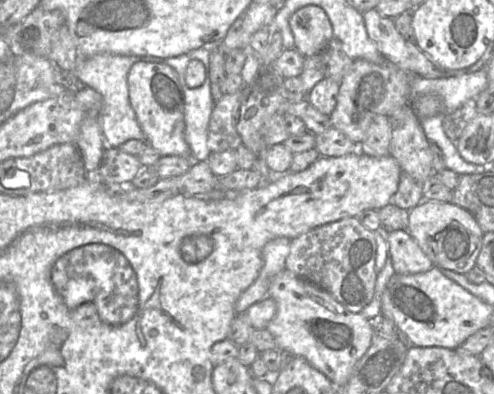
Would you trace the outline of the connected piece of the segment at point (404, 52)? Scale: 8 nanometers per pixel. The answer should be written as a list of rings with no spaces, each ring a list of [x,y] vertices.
[[[376,8],[364,12],[363,20],[368,36],[375,42],[387,62],[427,78],[471,74],[467,73],[466,68],[459,70],[440,68],[415,43],[404,39],[396,29],[394,19],[380,15]]]

